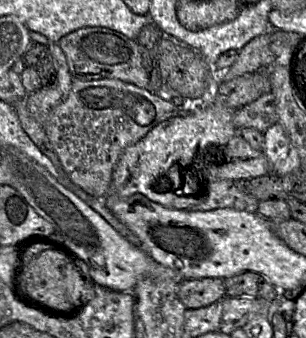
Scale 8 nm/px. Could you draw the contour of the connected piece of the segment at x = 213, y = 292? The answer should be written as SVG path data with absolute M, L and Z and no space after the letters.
M221 278L182 280L178 297L186 309L199 309L225 298L224 281Z

